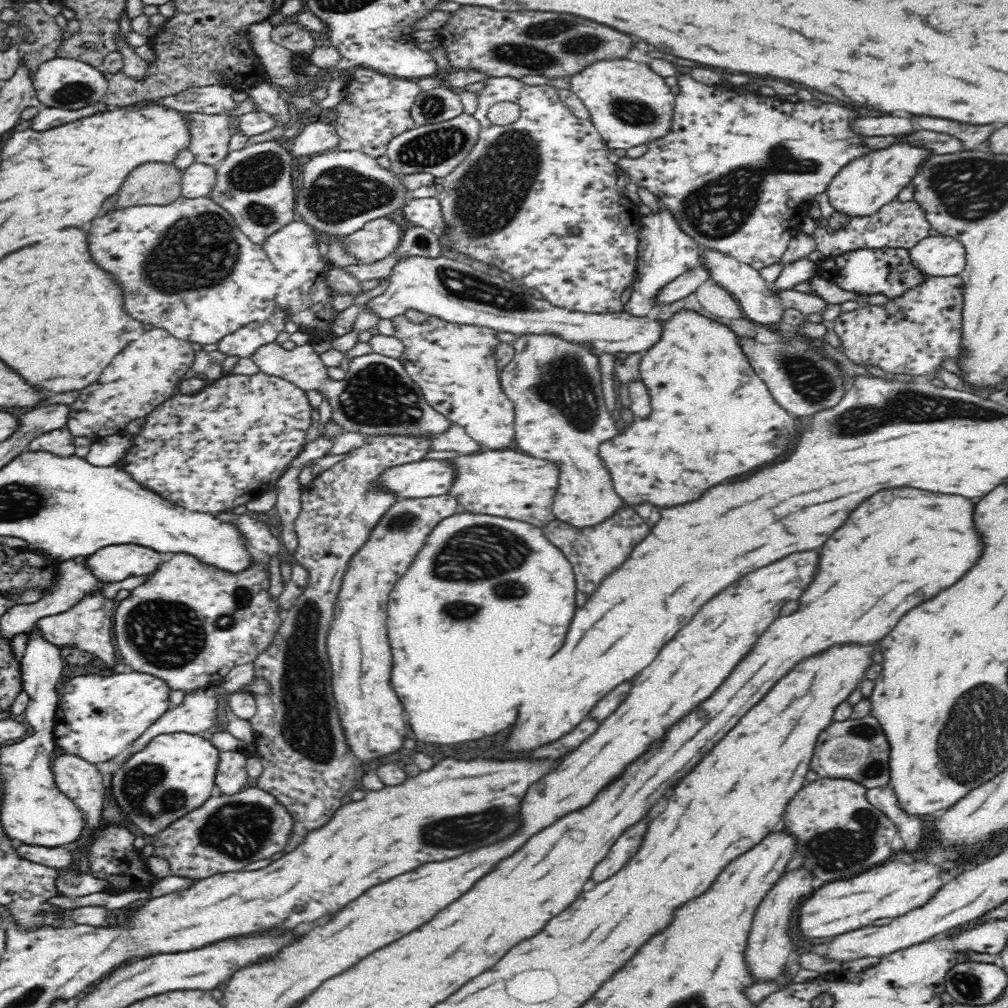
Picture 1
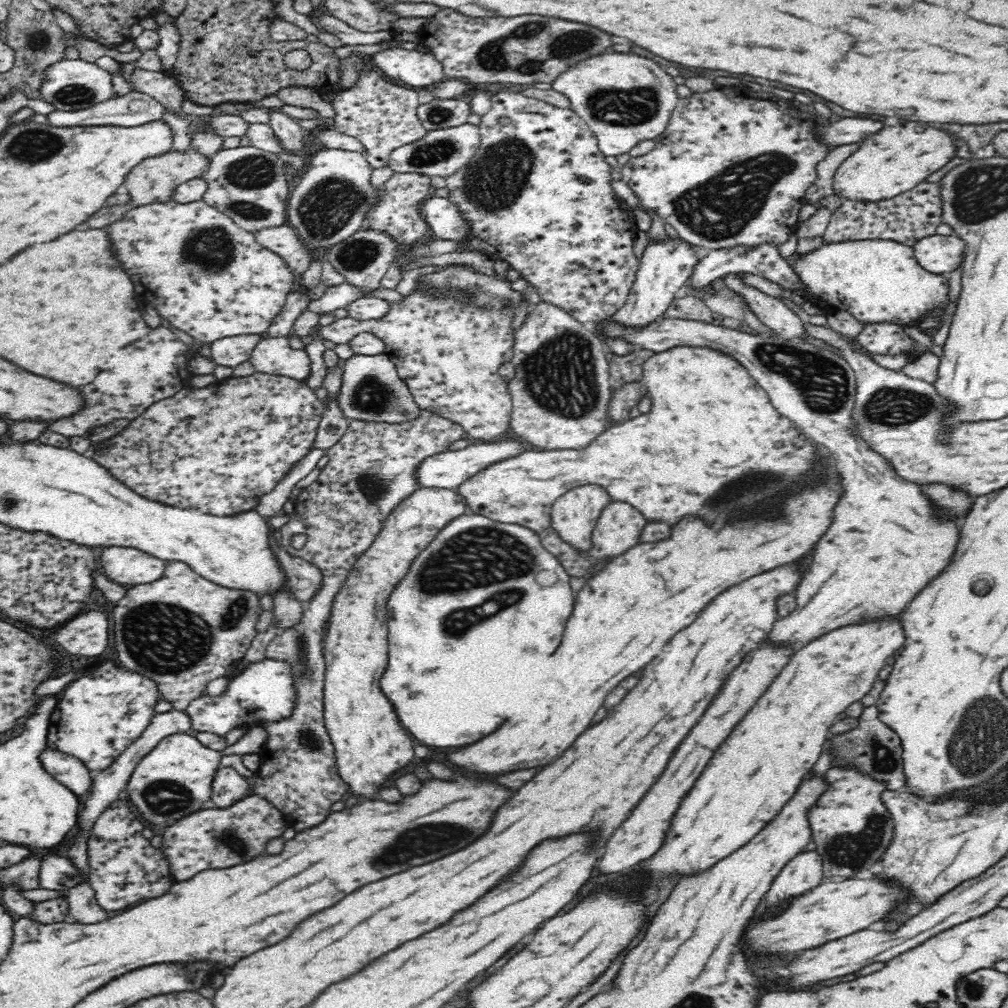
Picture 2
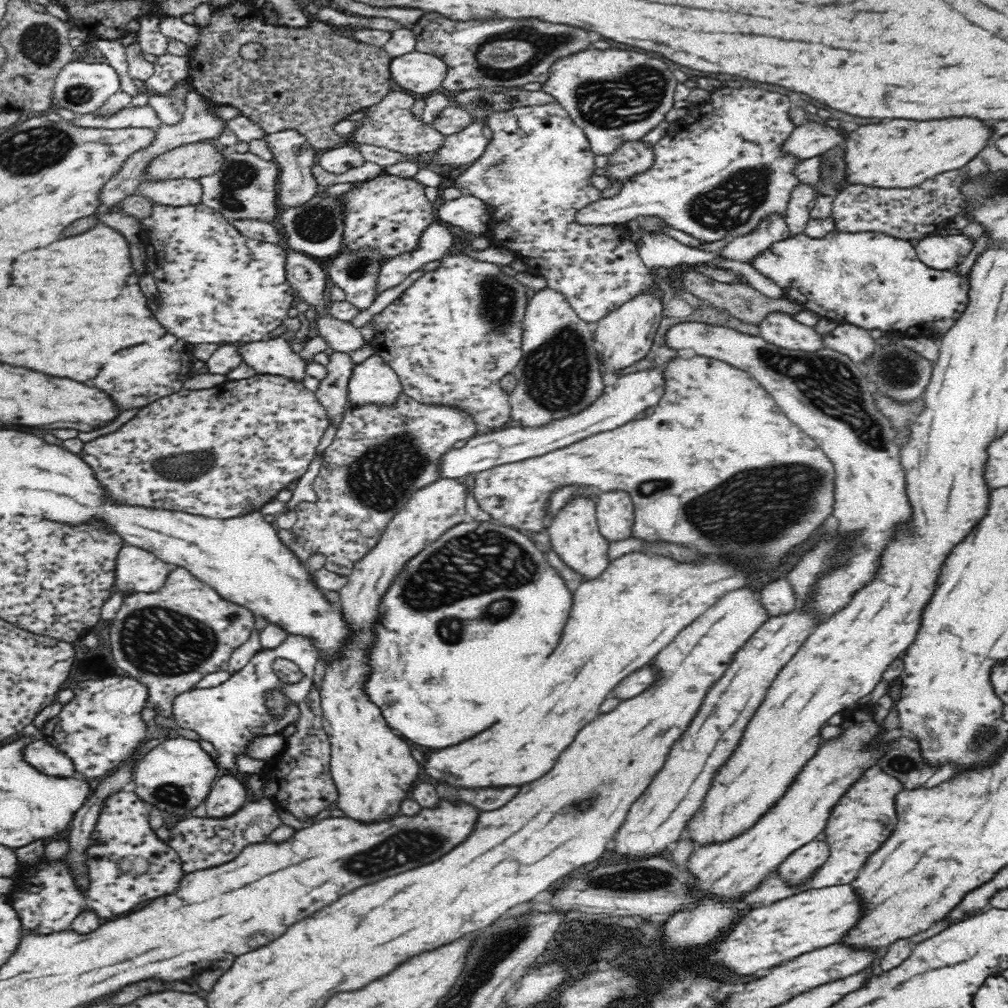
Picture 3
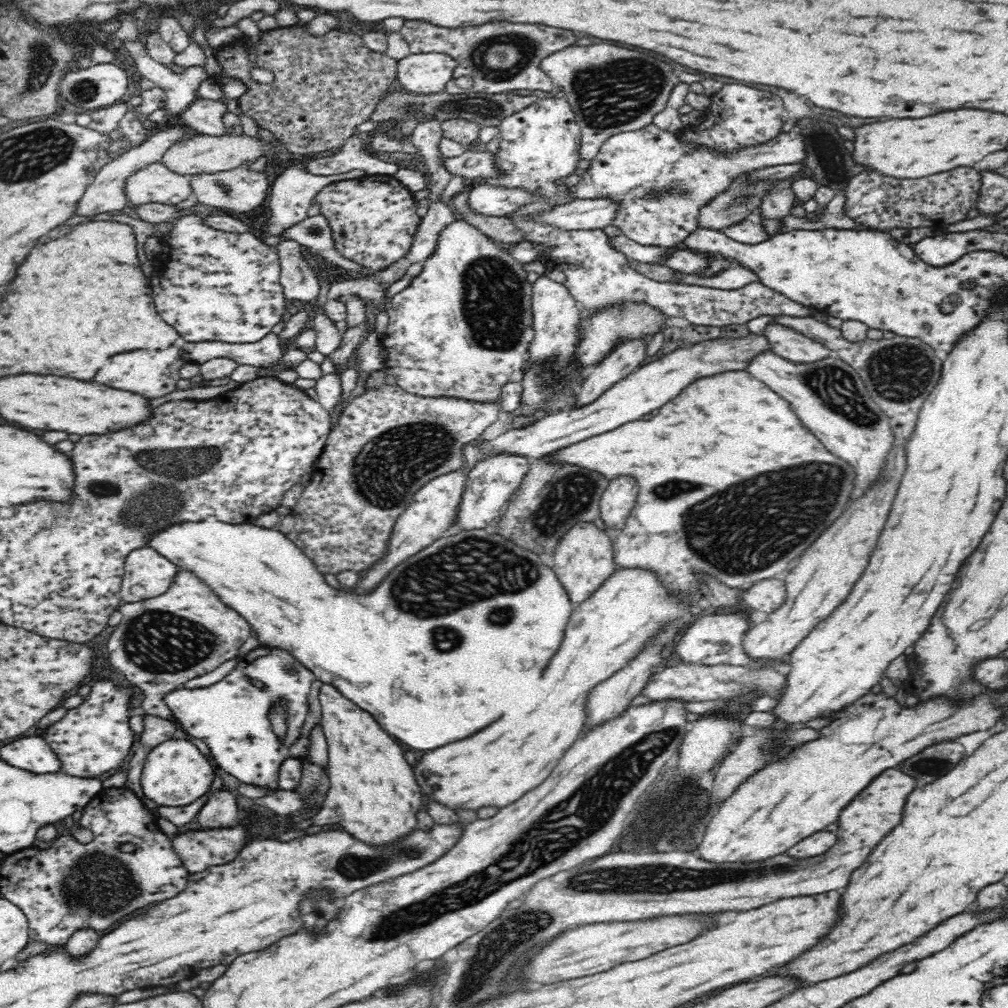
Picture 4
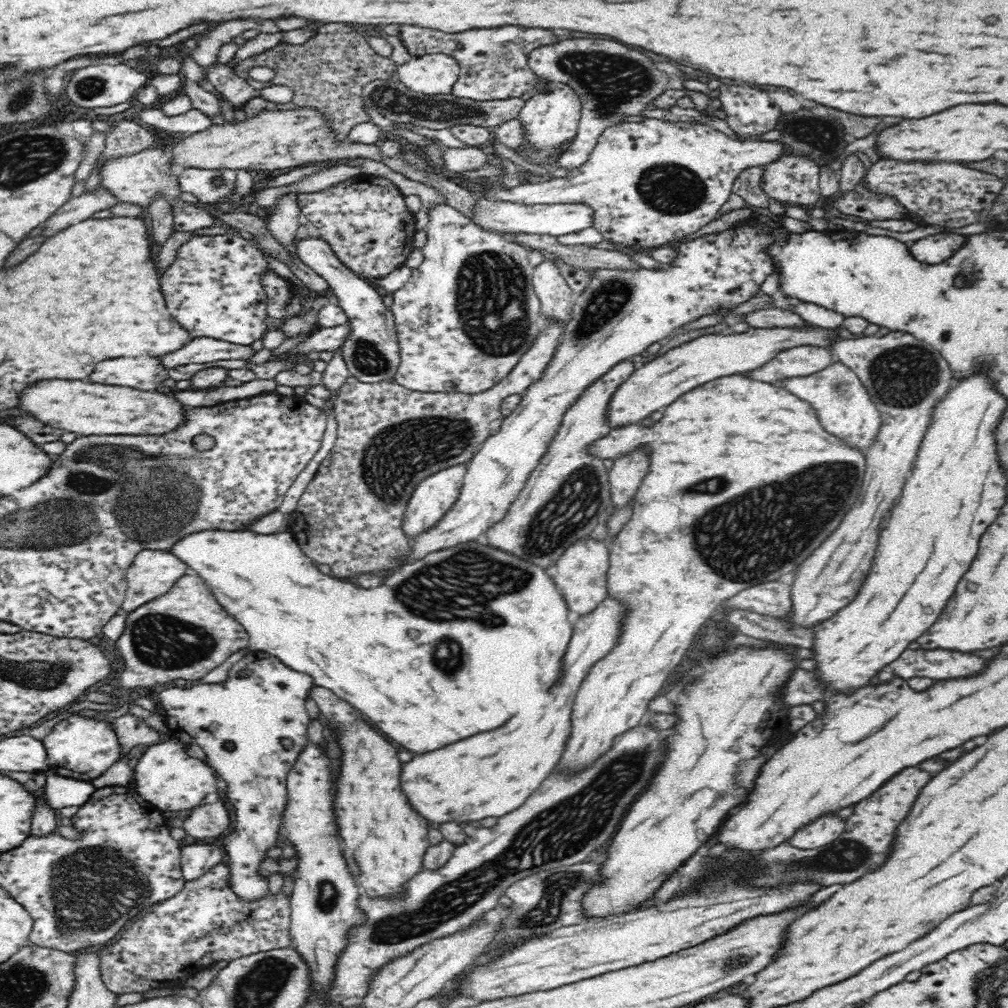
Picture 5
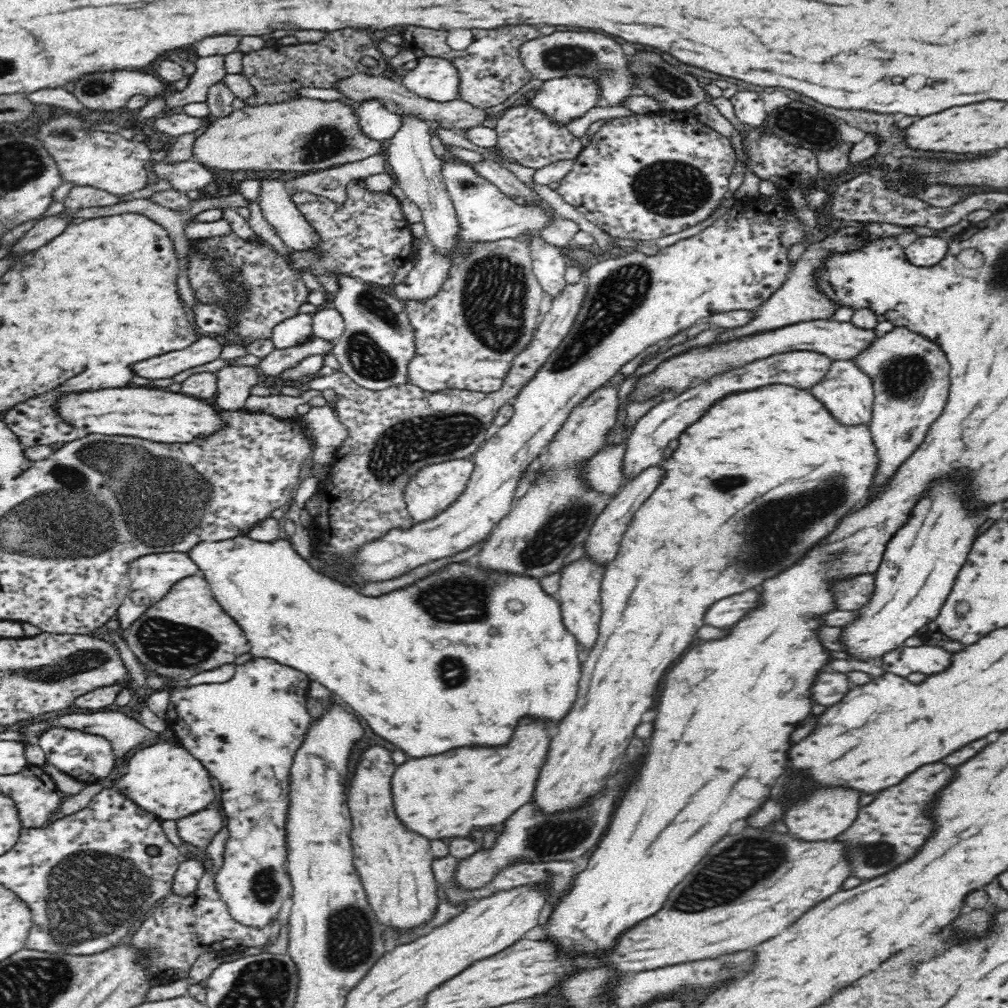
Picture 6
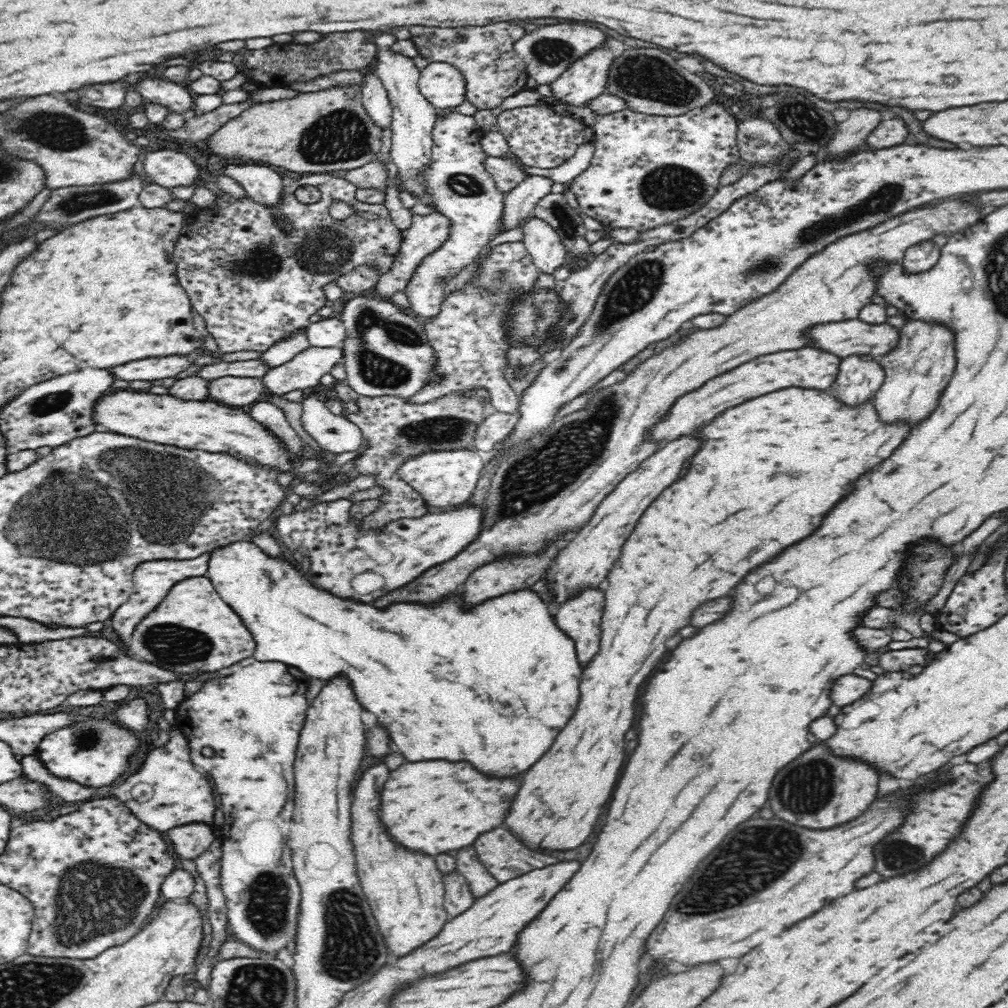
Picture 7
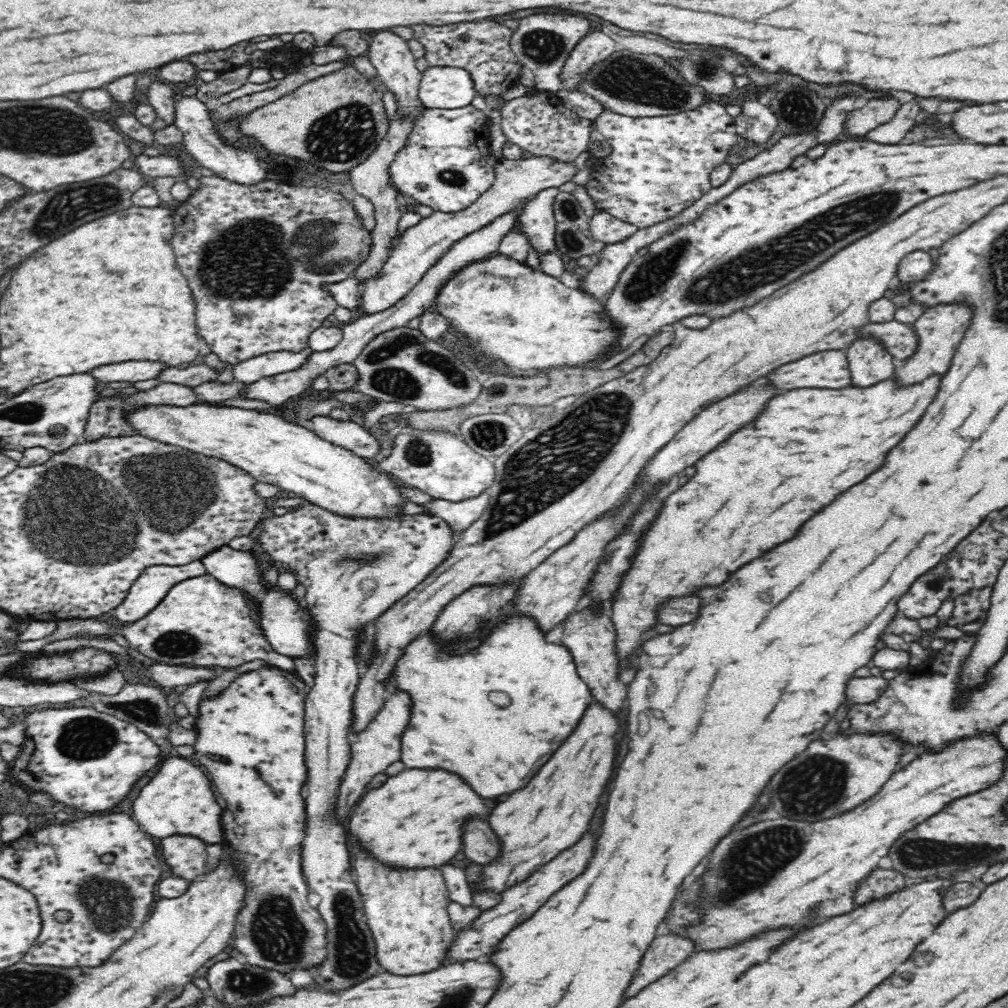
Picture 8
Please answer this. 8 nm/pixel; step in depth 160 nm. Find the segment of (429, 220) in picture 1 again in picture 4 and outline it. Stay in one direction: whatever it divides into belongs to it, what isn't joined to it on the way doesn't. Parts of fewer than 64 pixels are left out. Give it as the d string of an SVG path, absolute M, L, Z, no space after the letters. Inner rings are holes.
M481 184L468 192L468 209L476 215L506 217L528 202L534 202L534 195L522 189Z

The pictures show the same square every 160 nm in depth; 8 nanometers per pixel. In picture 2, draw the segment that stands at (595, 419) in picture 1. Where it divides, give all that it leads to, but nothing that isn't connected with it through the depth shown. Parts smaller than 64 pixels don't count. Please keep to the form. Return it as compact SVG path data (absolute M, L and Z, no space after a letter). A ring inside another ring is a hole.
M542 301L530 311L529 317L515 332L511 358L515 375L507 381L513 402L509 426L516 436L535 450L583 449L613 424L607 416L613 382L609 363L602 352L602 340L594 333L594 323L578 322L558 306ZM582 484L576 486L572 490L568 490L560 498L555 500L555 504L551 509L551 527L567 542L578 550L580 558L586 548L592 546L590 536L592 530L596 526L598 517L602 514L602 510L606 509L608 504L612 504L614 500L607 490L599 484Z

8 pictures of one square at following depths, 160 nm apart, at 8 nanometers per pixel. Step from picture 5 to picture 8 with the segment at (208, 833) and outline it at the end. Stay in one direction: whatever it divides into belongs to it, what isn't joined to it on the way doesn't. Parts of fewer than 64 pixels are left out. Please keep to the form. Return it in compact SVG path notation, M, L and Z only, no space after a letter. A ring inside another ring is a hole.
M174 834L160 840L162 856L172 868L173 875L190 882L205 873L208 858L206 846L208 844L201 838L189 834Z

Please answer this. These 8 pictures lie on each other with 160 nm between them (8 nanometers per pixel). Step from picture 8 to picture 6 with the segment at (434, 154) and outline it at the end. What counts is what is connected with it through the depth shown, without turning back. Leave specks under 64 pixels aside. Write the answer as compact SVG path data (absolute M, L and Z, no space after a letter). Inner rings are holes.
M443 163L441 173L459 220L459 228L462 229L462 245L479 241L493 242L502 238L521 240L521 235L532 238L556 219L557 214L546 205L535 202L517 204L494 186L494 183L476 175L474 169L466 163ZM425 238L415 240L414 250L420 255L420 262L403 281L394 286L394 298L398 301L426 301L434 297L442 282L448 278L451 265L447 258L439 256L433 245Z

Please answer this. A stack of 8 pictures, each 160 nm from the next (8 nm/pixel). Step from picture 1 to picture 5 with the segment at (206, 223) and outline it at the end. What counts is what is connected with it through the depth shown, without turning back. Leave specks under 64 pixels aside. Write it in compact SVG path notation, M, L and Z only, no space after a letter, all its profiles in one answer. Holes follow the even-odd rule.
M236 232L227 235L194 234L178 248L174 263L162 274L162 292L172 318L188 331L190 338L208 337L235 345L251 345L267 332L268 295L261 280L270 271L264 250L255 241L246 240Z

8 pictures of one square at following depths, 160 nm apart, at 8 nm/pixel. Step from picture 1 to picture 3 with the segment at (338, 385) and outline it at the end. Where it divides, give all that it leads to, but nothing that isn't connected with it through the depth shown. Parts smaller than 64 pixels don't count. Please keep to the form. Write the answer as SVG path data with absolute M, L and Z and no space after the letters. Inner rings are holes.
M282 337L249 342L240 346L239 351L244 363L257 374L284 376L296 381L306 376L306 360ZM377 354L356 364L348 382L350 408L366 405L393 407L403 393L403 386L394 370Z

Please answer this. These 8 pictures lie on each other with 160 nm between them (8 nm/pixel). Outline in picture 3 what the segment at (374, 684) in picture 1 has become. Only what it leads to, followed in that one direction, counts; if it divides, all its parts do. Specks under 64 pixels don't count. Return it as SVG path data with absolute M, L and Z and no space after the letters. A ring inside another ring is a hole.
M438 479L436 482L413 491L406 505L396 512L392 520L386 524L384 532L376 546L360 558L346 577L346 584L338 590L338 609L344 617L344 623L348 627L348 636L344 638L342 648L336 652L336 656L328 662L322 685L319 688L321 694L321 710L323 729L331 745L330 773L336 788L338 788L338 808L344 810L346 816L358 820L358 822L370 822L370 820L386 820L400 812L400 802L408 796L412 784L418 780L420 764L412 758L412 748L386 726L386 719L382 711L372 702L366 694L365 684L368 682L371 666L369 665L369 650L377 641L375 624L379 619L379 604L382 597L389 591L391 582L401 573L409 560L412 560L419 552L422 552L431 542L438 540L452 526L460 524L467 513L465 508L468 489L464 481L458 479Z

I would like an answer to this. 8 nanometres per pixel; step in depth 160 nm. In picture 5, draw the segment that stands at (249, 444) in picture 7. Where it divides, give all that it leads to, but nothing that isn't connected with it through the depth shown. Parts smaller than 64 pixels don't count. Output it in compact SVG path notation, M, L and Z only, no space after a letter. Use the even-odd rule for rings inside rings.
M46 380L34 382L22 390L20 412L36 416L40 422L82 436L104 434L166 434L184 420L184 408L172 396L158 392L142 392L122 386L102 386L82 380Z

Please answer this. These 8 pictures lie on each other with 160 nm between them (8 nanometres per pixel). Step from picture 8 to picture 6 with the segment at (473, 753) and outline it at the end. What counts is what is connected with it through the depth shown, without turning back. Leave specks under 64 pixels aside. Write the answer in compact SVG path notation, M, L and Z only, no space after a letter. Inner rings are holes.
M244 535L226 538L226 540L214 540L214 542L200 540L186 552L186 555L194 561L200 574L204 574L204 578L208 580L214 598L242 626L248 642L252 644L252 656L274 659L284 666L290 666L306 674L311 681L322 684L333 694L338 695L349 710L363 716L373 732L386 738L394 746L402 748L408 756L424 758L424 756L448 752L452 748L474 746L474 744L500 746L510 740L522 716L534 716L534 618L538 618L538 602L552 602L553 597L544 592L539 578L515 572L503 572L503 570L490 570L464 560L464 562L450 562L404 588L396 588L392 592L380 594L378 598L368 598L364 594L358 594L352 586L344 586L343 583L334 582L326 575L318 574L308 561L298 555L290 538L258 542Z

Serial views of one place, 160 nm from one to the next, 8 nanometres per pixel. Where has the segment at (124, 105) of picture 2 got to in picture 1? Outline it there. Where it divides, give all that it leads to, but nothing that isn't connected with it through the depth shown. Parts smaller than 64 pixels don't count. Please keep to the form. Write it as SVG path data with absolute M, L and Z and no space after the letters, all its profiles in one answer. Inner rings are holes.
M214 84L200 88L192 87L156 101L180 112L212 115L236 106L237 102L232 99L233 92L234 88L230 85ZM104 102L90 105L80 110L64 110L61 108L41 107L37 115L31 120L29 125L30 129L35 131L50 130L56 126L62 126L66 122L72 122L72 120L78 120L78 118L84 118L84 116L92 116L96 112L104 112L107 108L112 106L106 106Z

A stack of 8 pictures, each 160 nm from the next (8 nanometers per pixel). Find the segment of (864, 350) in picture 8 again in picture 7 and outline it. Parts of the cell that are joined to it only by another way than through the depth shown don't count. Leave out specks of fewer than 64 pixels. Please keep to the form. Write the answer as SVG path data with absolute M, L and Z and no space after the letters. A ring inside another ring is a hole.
M850 355L841 359L830 394L846 406L860 406L874 398L884 380L884 371L870 355Z

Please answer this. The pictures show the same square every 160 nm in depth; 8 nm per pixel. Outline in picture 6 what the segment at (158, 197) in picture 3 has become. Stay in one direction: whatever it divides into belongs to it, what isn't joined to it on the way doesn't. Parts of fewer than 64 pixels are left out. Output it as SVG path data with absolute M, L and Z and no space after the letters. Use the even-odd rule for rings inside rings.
M67 113L59 118L48 120L41 126L37 137L58 163L60 174L66 182L74 182L78 186L90 185L116 197L125 197L148 186L154 177L149 168L153 162L153 150L146 147L144 143L126 140L117 133L86 131L86 122L82 122L82 118L78 119L78 116L74 117L74 113Z

